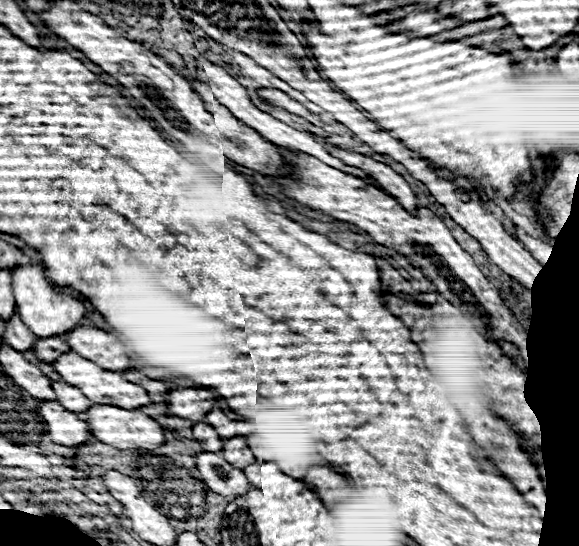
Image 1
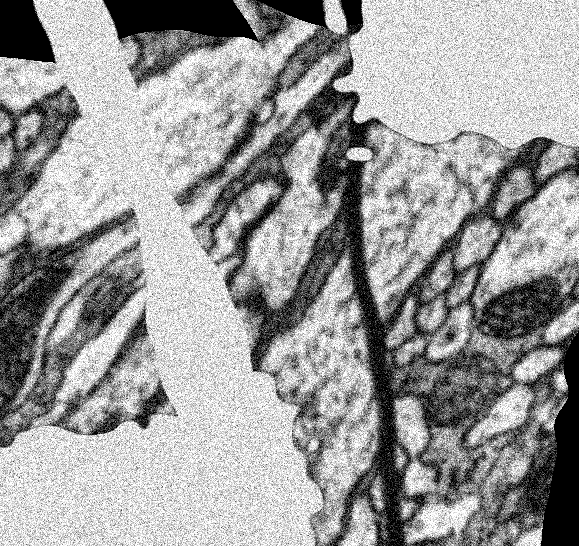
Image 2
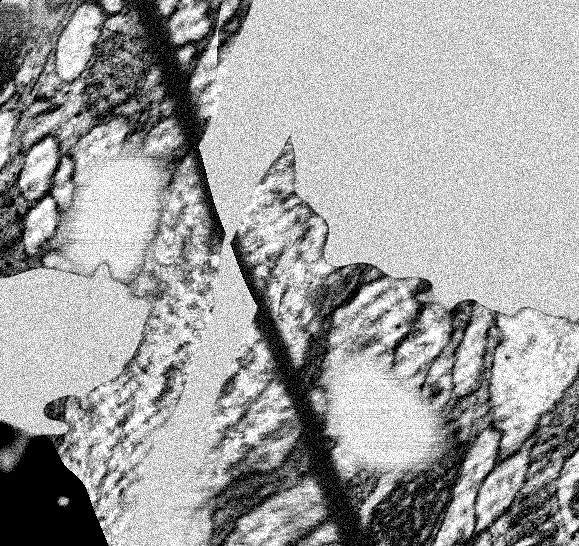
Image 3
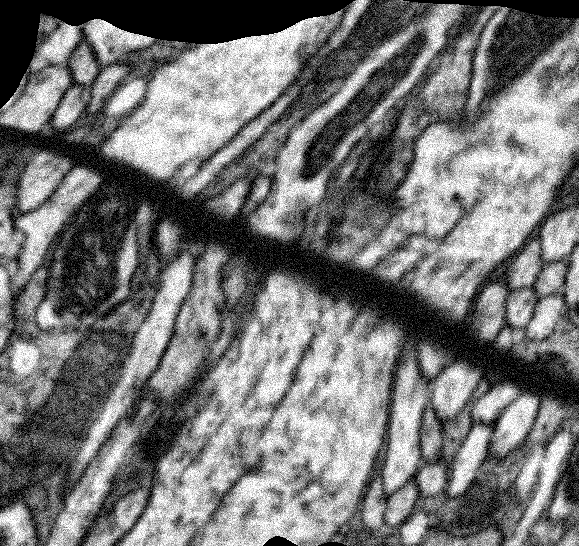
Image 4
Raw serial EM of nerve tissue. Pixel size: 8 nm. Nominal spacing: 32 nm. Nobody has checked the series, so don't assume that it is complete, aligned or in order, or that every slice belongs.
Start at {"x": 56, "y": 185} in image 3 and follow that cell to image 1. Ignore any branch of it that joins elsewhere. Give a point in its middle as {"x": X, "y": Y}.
{"x": 75, "y": 402}

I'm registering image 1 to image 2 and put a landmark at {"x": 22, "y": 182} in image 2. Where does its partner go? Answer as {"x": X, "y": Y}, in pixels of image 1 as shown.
{"x": 393, "y": 24}

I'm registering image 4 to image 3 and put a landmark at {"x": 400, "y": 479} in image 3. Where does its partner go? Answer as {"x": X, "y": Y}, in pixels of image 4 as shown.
{"x": 119, "y": 253}

